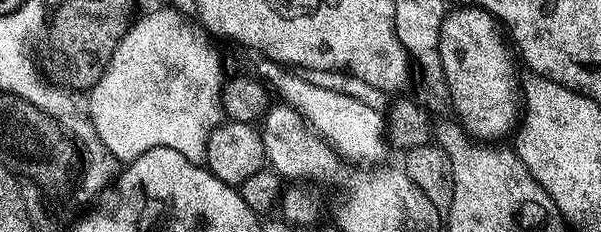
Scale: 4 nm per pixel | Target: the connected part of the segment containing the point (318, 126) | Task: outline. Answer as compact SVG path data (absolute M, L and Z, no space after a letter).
M264 59L259 63L259 80L275 96L277 93L280 96L277 98L304 120L308 128L332 148L337 158L344 160L345 157L348 161L380 161L387 155L390 145L386 140L386 117L381 110L366 107L366 103L350 99L350 95L326 91L326 87L306 83L306 79L298 79L295 71L276 61Z

